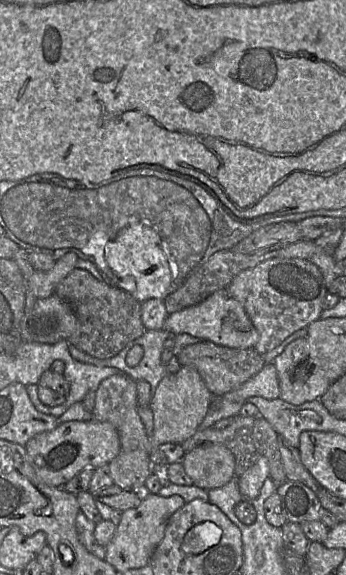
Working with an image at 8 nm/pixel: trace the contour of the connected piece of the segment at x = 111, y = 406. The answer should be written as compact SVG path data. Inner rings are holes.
M123 372L104 379L96 390L92 419L110 422L118 431L121 444L120 452L107 464L114 485L120 488L144 485L152 474L153 464L149 458L151 453L150 437L138 414L136 381Z

